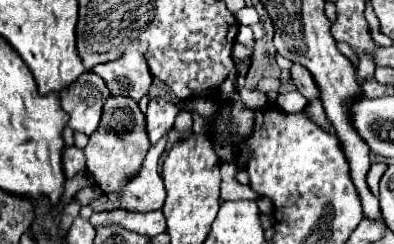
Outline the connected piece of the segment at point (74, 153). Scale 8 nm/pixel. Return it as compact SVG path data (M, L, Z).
M67 147L63 155L63 167L67 179L73 179L79 171L85 169L85 153L79 147Z

